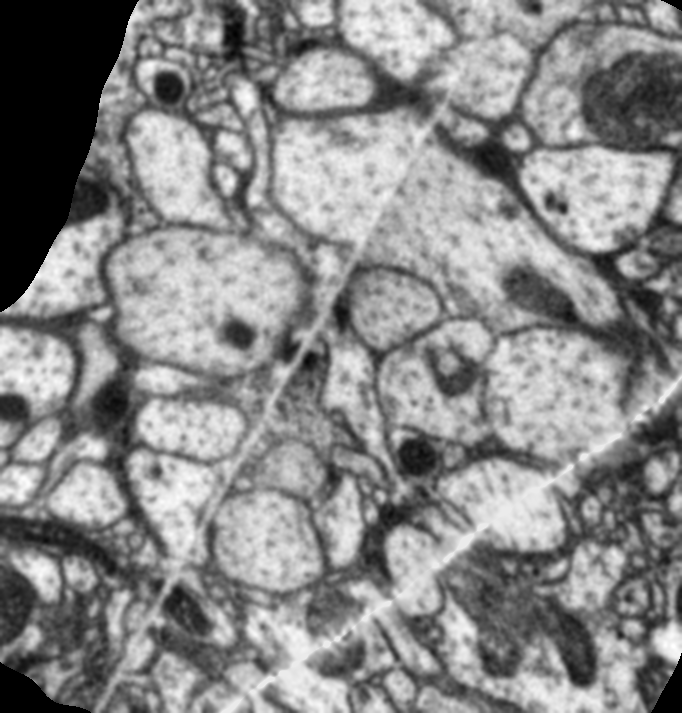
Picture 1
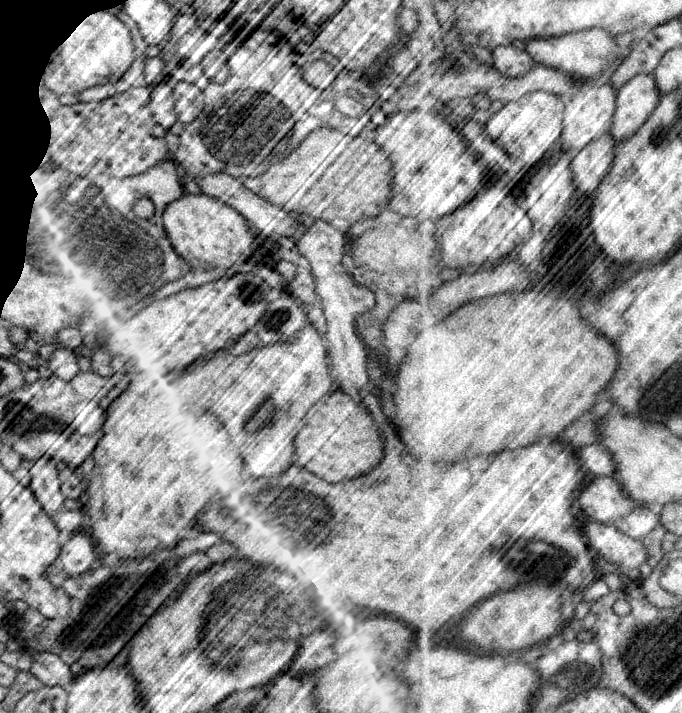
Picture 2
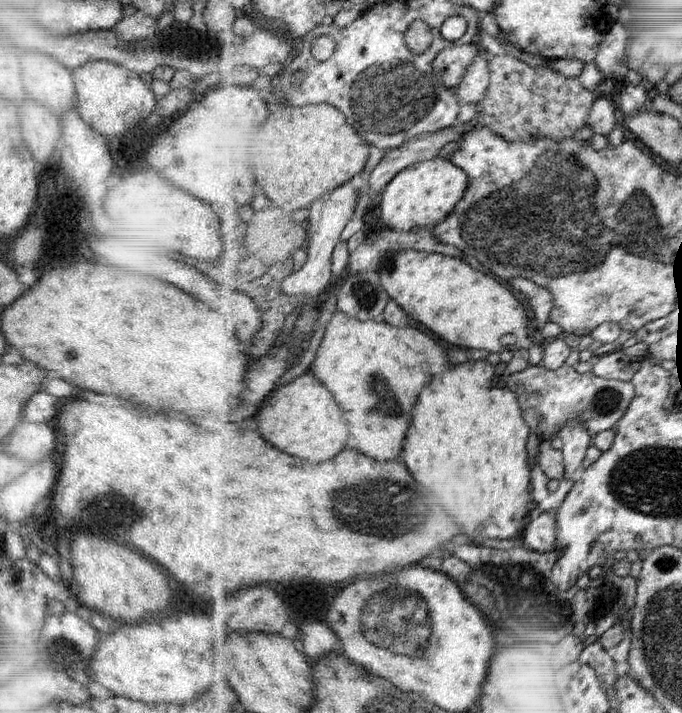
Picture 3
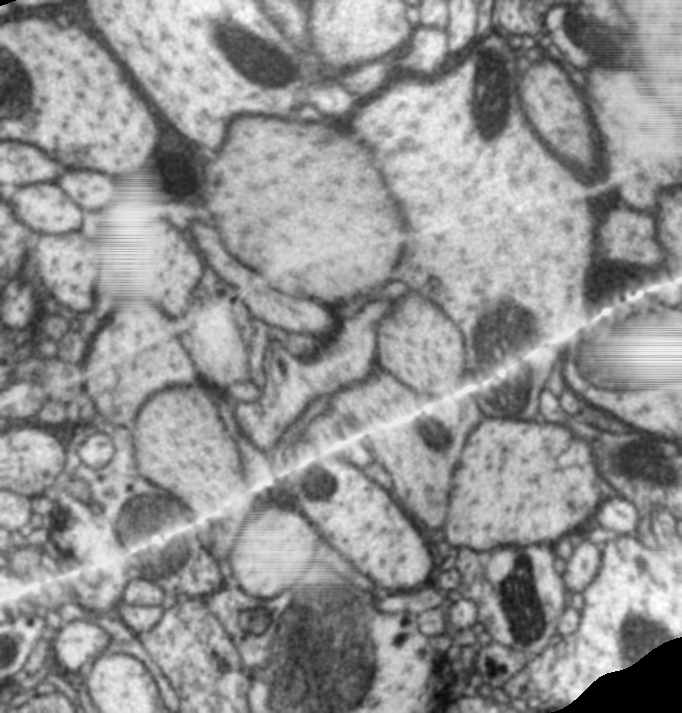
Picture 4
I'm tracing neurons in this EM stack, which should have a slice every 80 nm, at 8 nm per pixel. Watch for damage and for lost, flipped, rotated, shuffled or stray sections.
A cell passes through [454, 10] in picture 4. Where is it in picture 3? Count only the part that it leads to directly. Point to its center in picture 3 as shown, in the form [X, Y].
[24, 498]

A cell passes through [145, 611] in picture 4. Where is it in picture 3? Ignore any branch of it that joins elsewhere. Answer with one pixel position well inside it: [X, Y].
[475, 87]

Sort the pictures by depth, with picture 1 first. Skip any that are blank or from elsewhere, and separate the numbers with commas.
1, 3, 2, 4

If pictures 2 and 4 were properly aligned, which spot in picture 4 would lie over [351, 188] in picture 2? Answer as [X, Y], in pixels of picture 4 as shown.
[184, 418]

